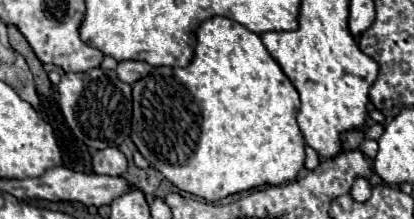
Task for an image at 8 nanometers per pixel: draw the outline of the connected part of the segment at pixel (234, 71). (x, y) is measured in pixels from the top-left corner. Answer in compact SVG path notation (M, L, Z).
M213 16L205 22L201 22L197 28L197 46L195 46L195 54L193 54L193 60L189 66L185 66L185 68L159 66L159 68L153 68L149 76L145 76L133 84L131 140L137 146L137 150L143 154L143 158L153 168L157 168L169 182L173 182L179 190L185 190L185 192L195 194L199 198L205 198L207 202L217 202L225 196L245 192L245 190L257 188L257 186L285 184L285 182L291 182L297 178L297 174L305 162L305 152L303 152L305 140L303 140L301 130L297 126L297 112L299 112L299 94L297 94L295 86L291 84L291 80L283 74L281 66L271 58L271 54L267 52L267 48L261 42L261 38L255 32L249 32L245 26L237 24L235 20L229 20L223 16Z

